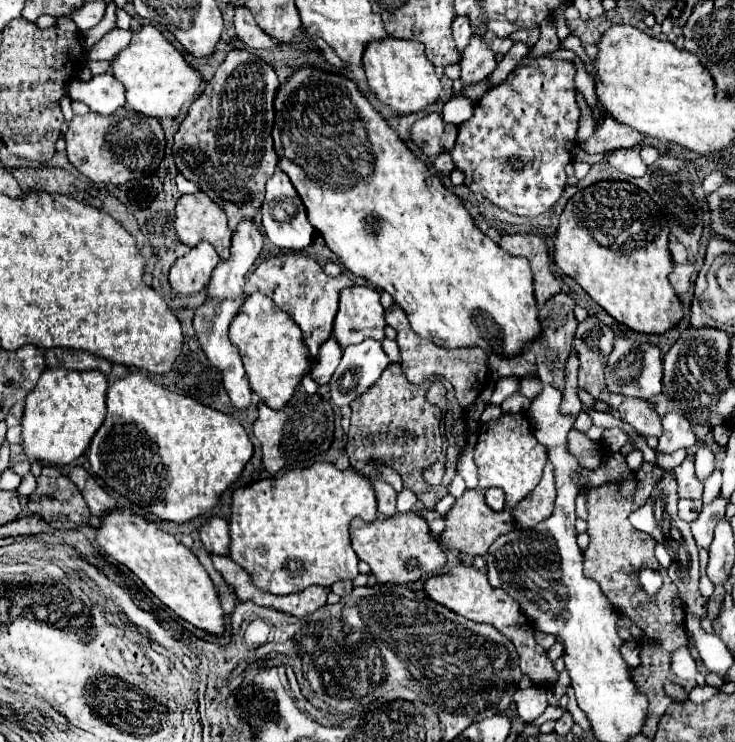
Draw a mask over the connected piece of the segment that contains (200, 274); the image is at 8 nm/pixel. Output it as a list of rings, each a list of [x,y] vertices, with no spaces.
[[[201,241],[185,257],[177,259],[169,271],[169,283],[173,291],[181,295],[195,295],[207,287],[213,269],[221,257],[211,243]]]

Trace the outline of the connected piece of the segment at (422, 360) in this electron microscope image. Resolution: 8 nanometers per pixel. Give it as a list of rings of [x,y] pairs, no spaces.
[[[393,305],[385,311],[385,319],[387,325],[391,325],[397,331],[397,345],[399,345],[399,355],[401,355],[401,367],[405,377],[415,383],[421,385],[427,379],[437,377],[445,377],[457,395],[457,401],[461,407],[469,407],[477,401],[479,393],[485,389],[485,381],[487,381],[487,353],[479,351],[479,349],[457,349],[457,351],[445,351],[441,347],[437,347],[435,343],[429,343],[429,339],[421,339],[413,333],[413,329],[409,327],[407,315],[399,305]]]

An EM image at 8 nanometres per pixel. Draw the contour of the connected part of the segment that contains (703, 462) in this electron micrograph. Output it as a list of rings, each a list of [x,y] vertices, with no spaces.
[[[711,451],[695,453],[695,473],[701,481],[705,481],[715,469],[715,455]]]

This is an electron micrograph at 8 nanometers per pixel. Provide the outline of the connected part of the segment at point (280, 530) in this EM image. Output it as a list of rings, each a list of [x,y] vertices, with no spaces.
[[[315,463],[307,469],[293,469],[279,477],[255,481],[233,493],[231,505],[231,555],[235,563],[251,573],[257,587],[273,595],[299,593],[311,585],[331,587],[341,579],[357,577],[357,555],[349,541],[349,523],[361,517],[365,523],[377,519],[373,485],[357,471],[339,471],[333,463]]]

